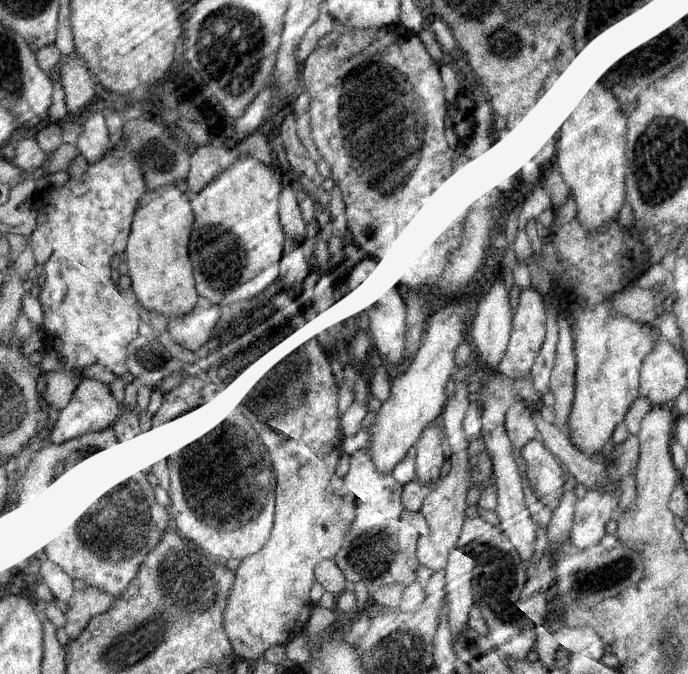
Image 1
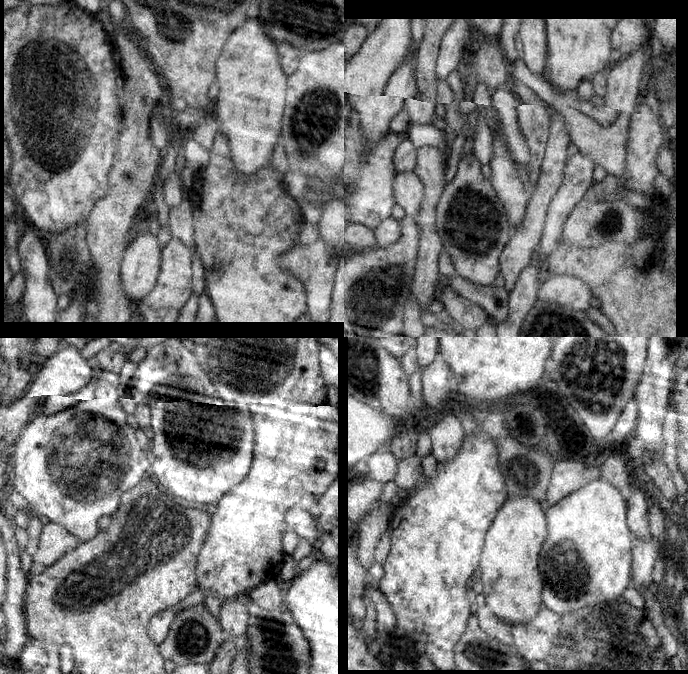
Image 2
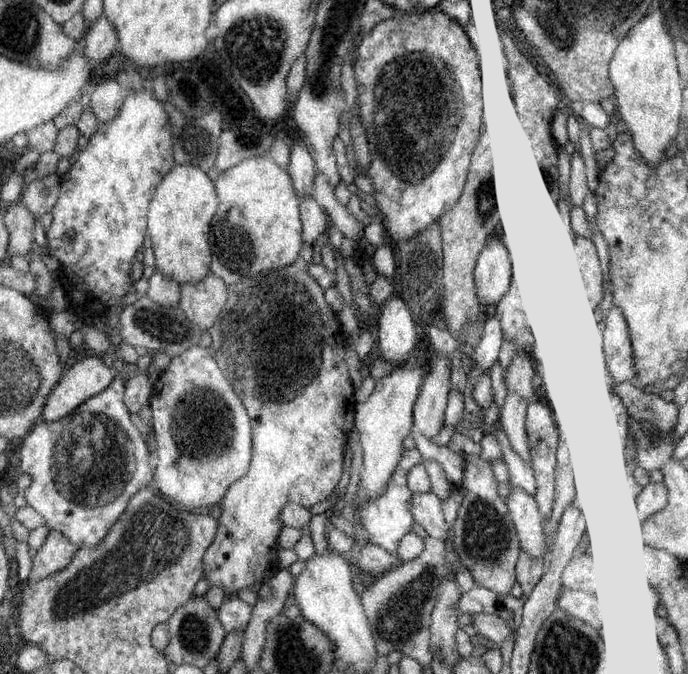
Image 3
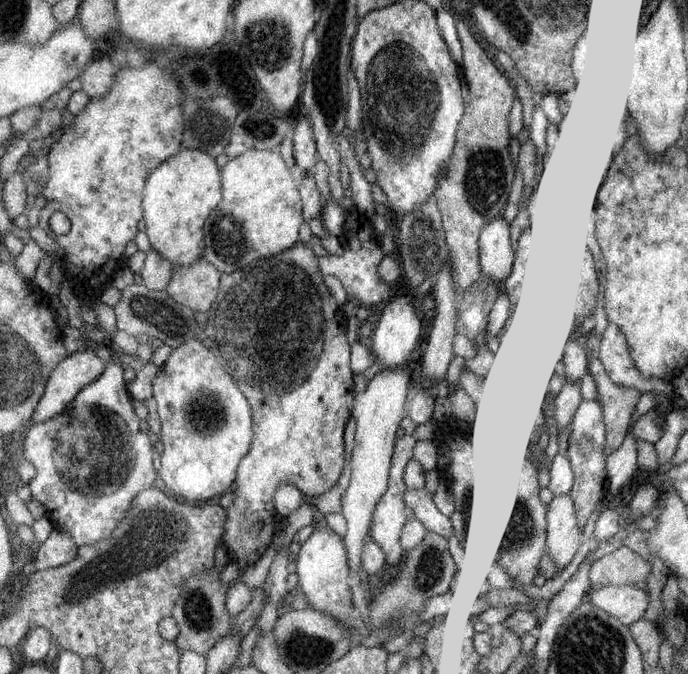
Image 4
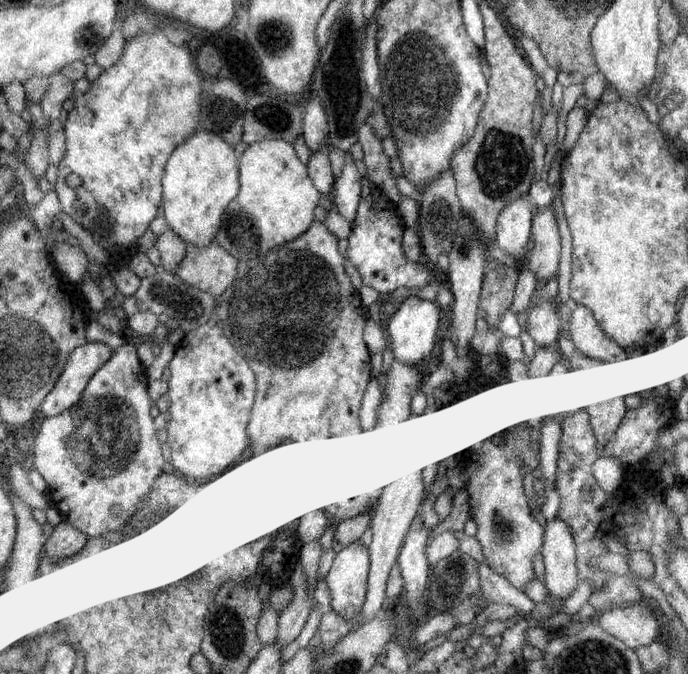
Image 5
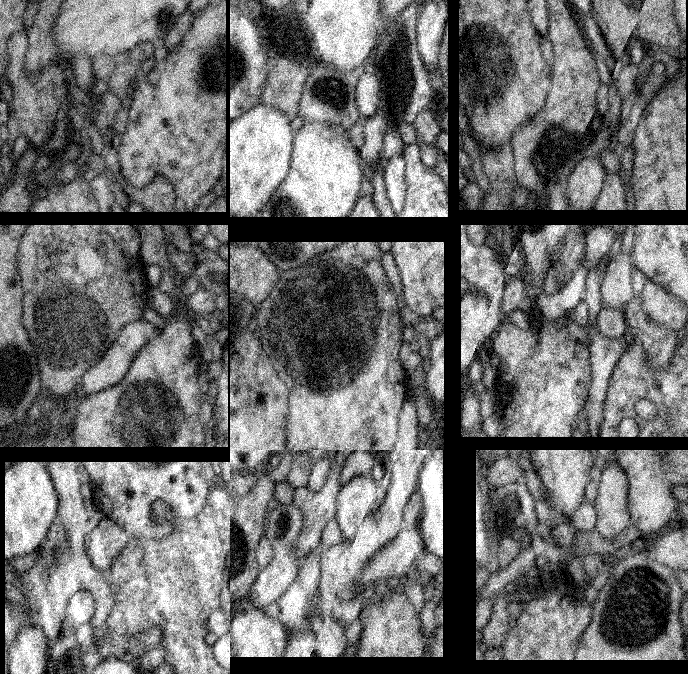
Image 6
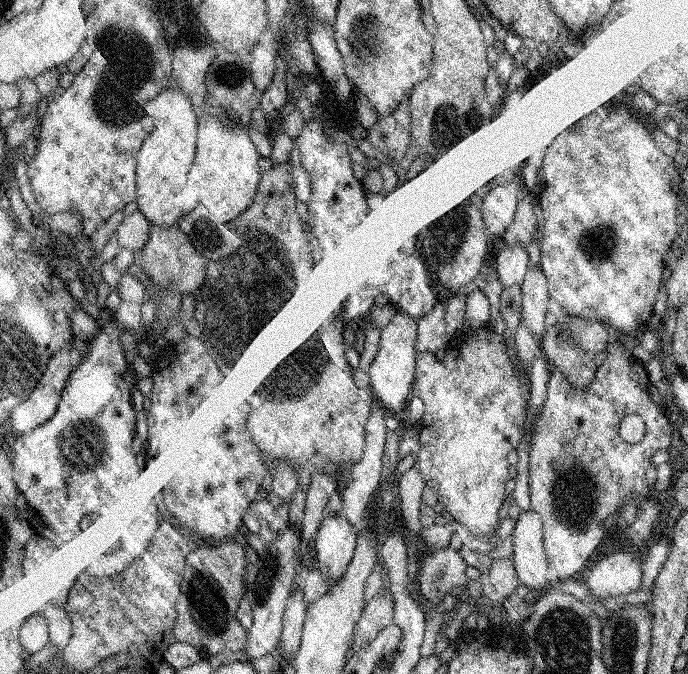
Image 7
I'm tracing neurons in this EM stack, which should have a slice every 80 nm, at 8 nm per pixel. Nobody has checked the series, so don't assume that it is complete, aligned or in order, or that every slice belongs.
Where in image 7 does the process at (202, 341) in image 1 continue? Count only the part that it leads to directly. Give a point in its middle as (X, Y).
(170, 262)

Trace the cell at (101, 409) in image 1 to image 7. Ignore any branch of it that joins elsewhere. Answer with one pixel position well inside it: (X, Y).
(41, 407)

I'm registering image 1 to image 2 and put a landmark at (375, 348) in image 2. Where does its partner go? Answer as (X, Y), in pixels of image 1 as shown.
(10, 35)

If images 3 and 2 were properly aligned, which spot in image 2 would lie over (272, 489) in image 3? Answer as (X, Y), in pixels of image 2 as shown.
(271, 486)

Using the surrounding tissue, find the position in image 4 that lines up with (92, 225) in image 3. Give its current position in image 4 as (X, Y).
(86, 212)

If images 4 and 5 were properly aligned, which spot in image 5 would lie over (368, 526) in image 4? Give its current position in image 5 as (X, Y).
(394, 547)

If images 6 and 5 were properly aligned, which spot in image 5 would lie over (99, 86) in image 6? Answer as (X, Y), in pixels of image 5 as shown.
(29, 105)

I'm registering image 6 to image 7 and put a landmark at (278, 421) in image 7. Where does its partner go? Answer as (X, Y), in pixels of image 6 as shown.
(317, 406)

